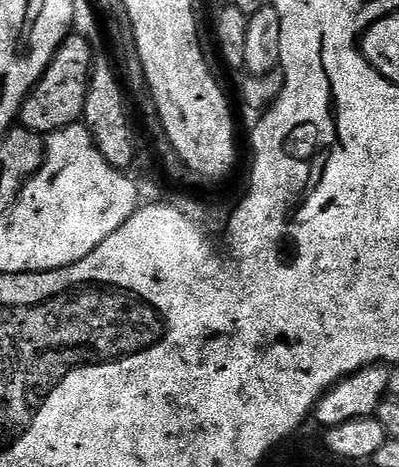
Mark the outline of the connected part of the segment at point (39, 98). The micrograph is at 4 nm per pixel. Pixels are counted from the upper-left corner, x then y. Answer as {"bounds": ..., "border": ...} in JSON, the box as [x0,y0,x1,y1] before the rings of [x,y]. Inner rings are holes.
{"bounds":[18,33,93,133],"border":[[[72,33],[60,45],[53,61],[45,69],[45,73],[37,81],[37,85],[23,103],[19,111],[18,122],[30,131],[50,133],[63,131],[72,123],[83,119],[83,110],[87,100],[87,82],[91,80],[93,70],[93,54],[91,43],[83,35]]]}

